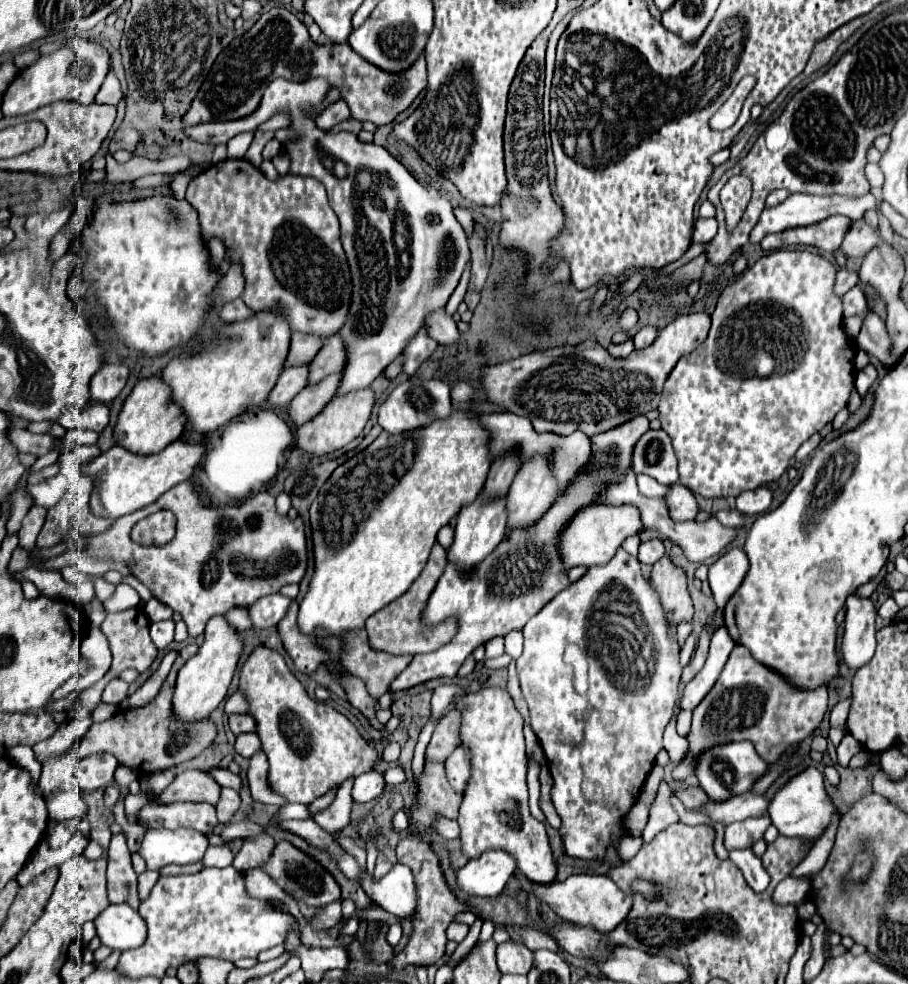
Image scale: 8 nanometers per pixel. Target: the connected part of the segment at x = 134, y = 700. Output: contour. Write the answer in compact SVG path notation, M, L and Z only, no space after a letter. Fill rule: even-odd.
M176 649L168 651L166 657L162 659L160 667L152 673L152 677L150 677L134 695L126 697L126 699L120 703L120 707L122 707L122 709L128 709L128 707L142 707L142 705L148 705L148 703L156 697L156 693L158 693L162 681L166 679L166 675L168 675L172 663L176 661L176 657L178 657L178 651L176 651Z

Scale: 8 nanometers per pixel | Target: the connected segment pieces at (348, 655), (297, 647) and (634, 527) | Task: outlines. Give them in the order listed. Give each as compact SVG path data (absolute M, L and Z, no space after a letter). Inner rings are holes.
M366 629L352 631L342 639L342 665L366 683L366 689L374 699L388 693L390 681L412 661L412 655L388 655L386 651L372 649Z
M294 599L284 615L284 619L280 621L278 629L284 641L286 651L290 653L294 667L300 673L312 673L320 663L324 663L328 657L328 653L314 641L314 637L310 635L302 635L296 627L296 615L298 615L298 601Z
M588 505L576 511L576 515L560 529L558 535L558 549L560 549L560 561L564 567L572 569L576 565L592 567L592 565L604 565L608 563L616 549L622 545L622 541L628 535L640 533L642 531L642 521L640 521L640 511L634 505Z

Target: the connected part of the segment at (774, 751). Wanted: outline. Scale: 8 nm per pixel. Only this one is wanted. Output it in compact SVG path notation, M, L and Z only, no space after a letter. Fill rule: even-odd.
M736 645L716 685L694 709L692 729L688 733L690 751L672 775L676 781L686 779L694 771L694 757L698 753L718 743L742 739L752 741L758 755L766 763L774 763L788 747L808 737L820 725L826 713L826 703L828 693L824 687L816 687L816 691L800 691L798 687L792 687L792 683L788 683L788 679L784 679L778 671L764 667L764 663L756 663L748 649Z

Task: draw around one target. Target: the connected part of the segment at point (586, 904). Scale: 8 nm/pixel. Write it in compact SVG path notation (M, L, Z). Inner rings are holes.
M514 873L514 879L518 881L520 889L538 897L542 903L548 903L550 909L560 915L566 921L572 923L588 923L590 927L600 927L600 931L608 933L612 931L630 911L632 907L632 897L626 895L618 885L606 877L606 875L588 875L588 873L578 873L570 875L566 881L552 881L552 883L532 883L526 875Z

